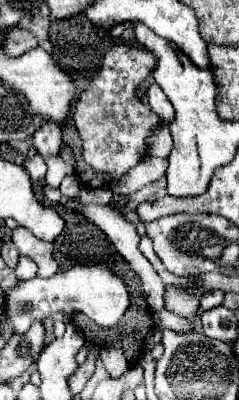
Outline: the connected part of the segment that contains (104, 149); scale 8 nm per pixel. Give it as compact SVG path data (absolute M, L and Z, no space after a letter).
M116 44L106 52L100 72L76 102L74 124L84 142L84 160L96 172L112 174L112 182L120 180L146 158L146 138L160 124L160 118L136 96L136 86L140 86L152 70L152 52L134 44Z

